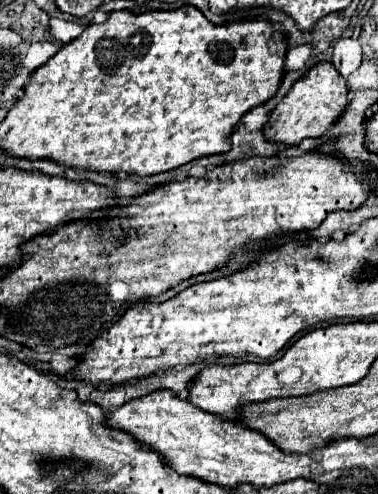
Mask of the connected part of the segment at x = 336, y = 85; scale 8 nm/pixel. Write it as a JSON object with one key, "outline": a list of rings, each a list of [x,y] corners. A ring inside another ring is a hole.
{"outline":[[[319,62],[309,68],[289,90],[289,94],[275,106],[269,114],[267,124],[263,126],[263,134],[269,142],[283,142],[287,146],[295,146],[305,138],[319,138],[327,132],[327,128],[341,116],[347,106],[347,82],[331,62]],[[343,86],[345,86],[345,102],[343,102]]]}

